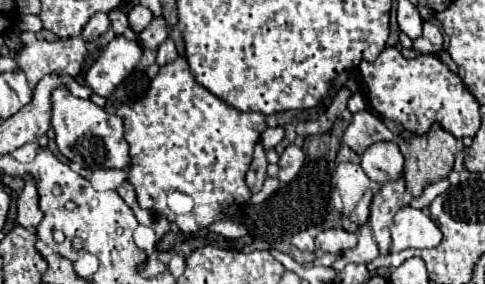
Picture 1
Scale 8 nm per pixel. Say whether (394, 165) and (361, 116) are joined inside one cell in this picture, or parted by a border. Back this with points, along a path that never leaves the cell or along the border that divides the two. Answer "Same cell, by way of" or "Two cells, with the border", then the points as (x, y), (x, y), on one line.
Two cells, with the border (360, 155), (364, 154), (364, 151), (367, 151), (372, 145), (374, 145), (374, 143), (394, 141)

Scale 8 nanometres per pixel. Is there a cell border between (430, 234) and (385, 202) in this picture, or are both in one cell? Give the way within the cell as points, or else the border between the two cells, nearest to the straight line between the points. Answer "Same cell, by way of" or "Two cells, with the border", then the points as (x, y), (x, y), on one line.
Two cells, with the border (391, 253), (391, 226), (394, 220), (394, 215), (396, 215), (396, 213), (403, 206)

